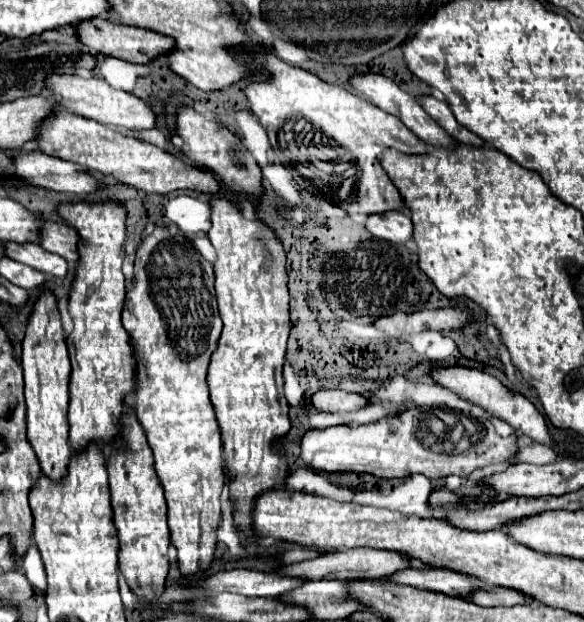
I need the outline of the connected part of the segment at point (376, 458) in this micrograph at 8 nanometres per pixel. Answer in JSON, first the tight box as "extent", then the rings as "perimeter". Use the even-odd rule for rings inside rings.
{"extent":[300,407,518,479],"perimeter":[[[414,407],[410,411],[404,411],[400,417],[384,417],[370,425],[358,425],[358,427],[328,427],[328,429],[314,429],[308,431],[300,443],[300,459],[308,465],[312,465],[318,471],[326,473],[340,473],[340,471],[352,471],[352,473],[370,473],[384,479],[402,479],[410,477],[414,473],[422,473],[428,479],[442,479],[448,475],[468,477],[474,469],[486,467],[490,463],[508,463],[510,457],[518,451],[518,439],[512,437],[500,437],[492,423],[480,423],[484,429],[484,437],[480,439],[478,447],[472,447],[464,453],[432,453],[426,449],[418,437],[416,429],[420,425],[420,413],[422,407]]]}

